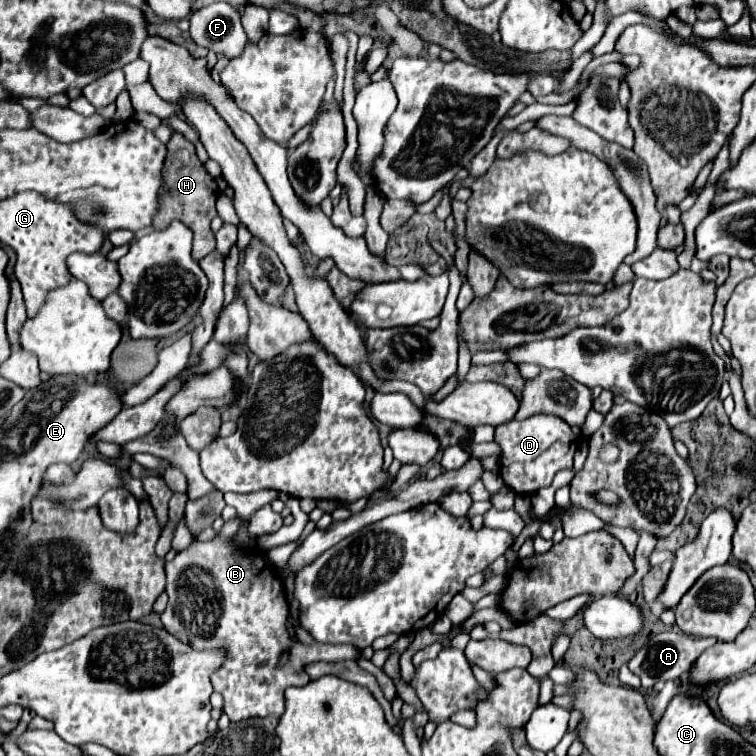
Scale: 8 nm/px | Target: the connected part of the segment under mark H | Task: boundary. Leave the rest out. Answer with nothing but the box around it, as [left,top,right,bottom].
[151,140,219,262]

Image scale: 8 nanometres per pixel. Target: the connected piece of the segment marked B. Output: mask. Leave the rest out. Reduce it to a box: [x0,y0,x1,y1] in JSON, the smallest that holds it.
[161,516,361,722]

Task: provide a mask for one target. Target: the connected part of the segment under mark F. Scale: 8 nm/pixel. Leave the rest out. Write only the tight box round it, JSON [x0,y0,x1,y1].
[189,2,247,60]

